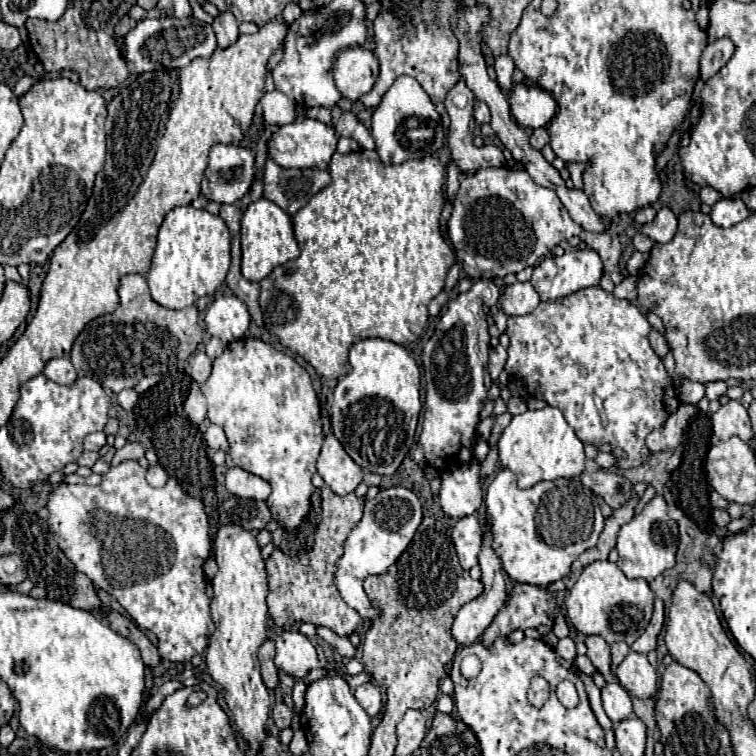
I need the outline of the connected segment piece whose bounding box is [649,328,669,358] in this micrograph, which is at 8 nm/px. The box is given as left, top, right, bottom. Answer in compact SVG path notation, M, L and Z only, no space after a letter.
M655 328L651 330L651 334L649 334L649 342L651 342L651 346L653 346L653 350L663 358L667 352L669 352L669 346L667 346L667 340L665 340L665 336L661 334L661 332L657 332Z

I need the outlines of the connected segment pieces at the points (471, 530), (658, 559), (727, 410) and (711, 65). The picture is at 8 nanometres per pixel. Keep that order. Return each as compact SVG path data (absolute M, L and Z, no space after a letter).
M465 516L457 520L451 532L451 540L457 550L459 564L465 570L471 570L477 564L479 552L481 552L481 540L483 540L483 528L477 520L477 516Z
M655 496L643 512L621 526L617 536L617 552L619 552L619 568L625 572L627 578L643 578L647 582L655 580L661 572L675 566L675 552L677 552L677 522L669 518L667 504L661 496Z
M729 400L727 404L723 404L711 416L711 424L713 424L713 432L719 440L729 440L731 436L739 436L745 442L753 440L753 430L751 430L747 410L737 400Z
M721 38L717 42L709 42L707 48L701 54L701 64L699 64L699 78L707 82L721 66L733 56L733 42L729 38Z

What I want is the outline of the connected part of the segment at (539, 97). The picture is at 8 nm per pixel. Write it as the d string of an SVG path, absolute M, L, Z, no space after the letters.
M515 84L509 92L509 106L519 126L535 130L547 126L555 114L555 98L533 84Z

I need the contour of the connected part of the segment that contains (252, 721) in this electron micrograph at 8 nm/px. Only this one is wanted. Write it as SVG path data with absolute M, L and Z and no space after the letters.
M225 524L219 528L217 538L215 538L215 560L217 560L217 574L211 580L213 584L213 600L211 600L211 614L215 622L215 632L211 636L211 644L207 648L207 670L213 676L217 684L225 688L225 702L233 714L235 726L243 734L243 738L249 742L249 748L253 754L259 752L261 740L265 738L267 732L267 718L271 710L271 698L269 692L261 680L259 674L259 660L257 660L257 650L267 638L267 594L269 594L269 584L267 584L267 570L265 570L265 560L261 556L261 548L257 544L257 538L253 536L251 530L245 530L243 526L237 524Z

